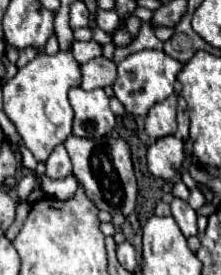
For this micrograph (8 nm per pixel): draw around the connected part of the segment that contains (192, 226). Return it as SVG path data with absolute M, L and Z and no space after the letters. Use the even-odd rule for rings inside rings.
M173 199L171 213L173 213L173 217L175 217L175 221L177 221L177 225L185 237L197 235L197 213L189 207L187 201Z

